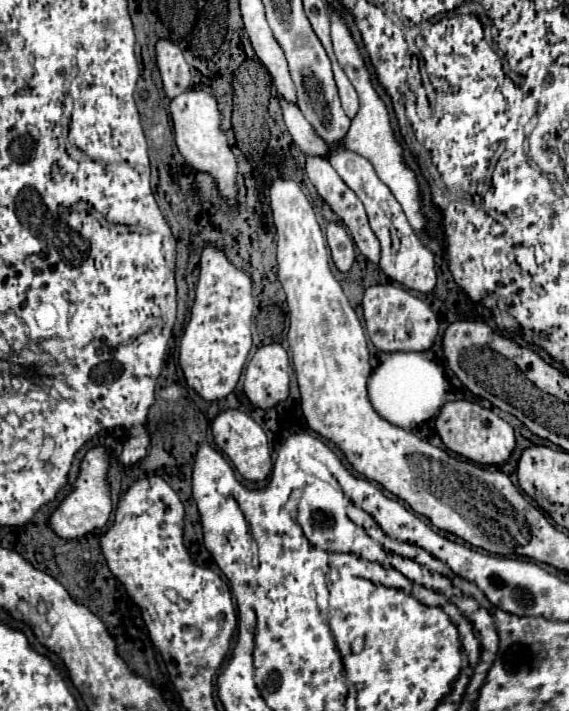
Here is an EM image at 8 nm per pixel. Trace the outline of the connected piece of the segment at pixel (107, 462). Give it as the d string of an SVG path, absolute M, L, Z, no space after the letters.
M93 446L91 450L87 450L85 458L81 460L73 490L61 500L61 504L49 516L49 528L59 538L65 538L65 540L81 538L85 534L91 534L97 528L103 528L109 522L109 516L113 510L111 486L107 480L109 466L111 466L111 452L105 446Z

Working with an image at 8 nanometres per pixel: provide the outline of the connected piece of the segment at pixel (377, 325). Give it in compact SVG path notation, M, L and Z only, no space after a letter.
M387 282L369 286L363 296L363 318L369 332L371 342L375 348L385 352L423 352L433 346L435 336L439 332L437 316L433 314L430 305L423 299L419 299L411 291L401 285Z

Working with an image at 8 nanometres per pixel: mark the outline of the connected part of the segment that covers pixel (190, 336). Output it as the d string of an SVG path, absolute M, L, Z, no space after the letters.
M209 242L205 244L191 320L181 338L179 366L187 386L207 402L221 400L231 394L245 368L249 350L253 346L251 329L257 310L251 286L251 276L229 262L223 246L213 246Z

